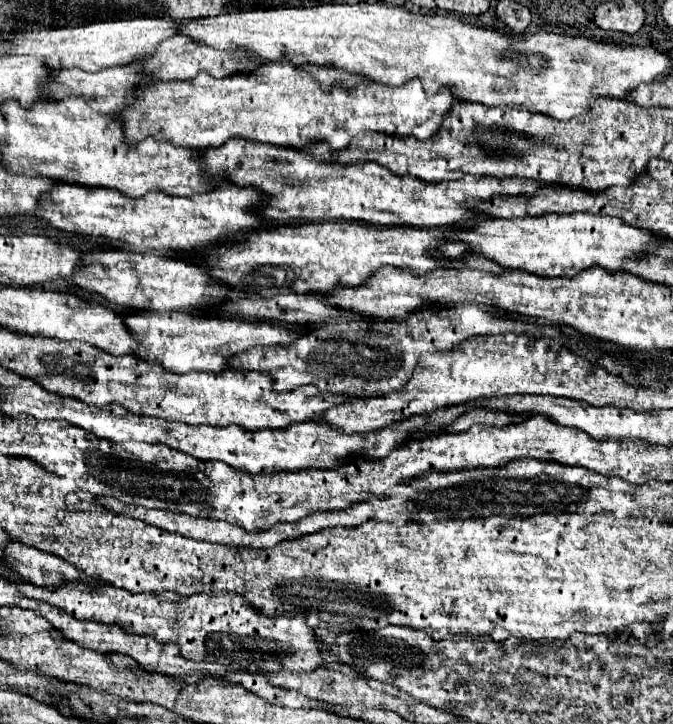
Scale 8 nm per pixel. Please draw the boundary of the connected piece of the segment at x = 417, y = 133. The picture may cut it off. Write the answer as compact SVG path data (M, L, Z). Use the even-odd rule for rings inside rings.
M280 59L280 61L268 61L260 65L250 75L240 73L226 79L216 79L208 73L200 73L188 81L148 83L148 87L146 85L140 87L140 95L134 107L126 107L122 115L124 115L126 137L132 141L142 141L150 133L156 139L168 139L170 143L180 147L208 149L208 147L220 147L228 139L244 137L248 141L262 141L262 143L284 145L284 147L304 147L314 143L326 143L332 151L344 151L344 147L348 147L348 143L352 143L352 139L360 131L380 131L392 137L414 135L420 141L434 139L440 133L444 117L456 103L460 103L460 99L452 95L452 91L448 91L446 87L434 95L428 95L422 89L420 79L410 79L402 87L368 81L356 89L346 89L340 83L336 83L330 91L324 91L318 79L314 79L308 71L294 65L290 59Z

